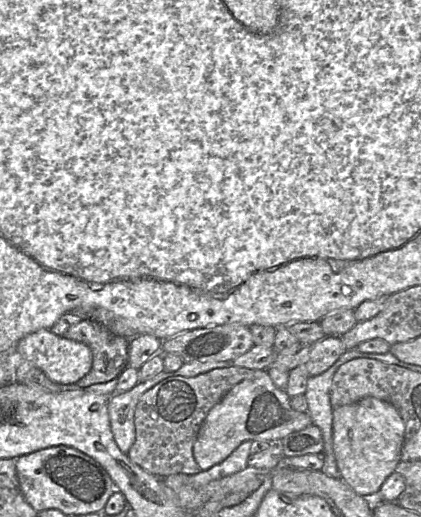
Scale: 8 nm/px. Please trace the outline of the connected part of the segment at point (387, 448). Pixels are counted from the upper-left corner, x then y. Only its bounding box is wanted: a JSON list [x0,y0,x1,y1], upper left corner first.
[333,397,405,499]

